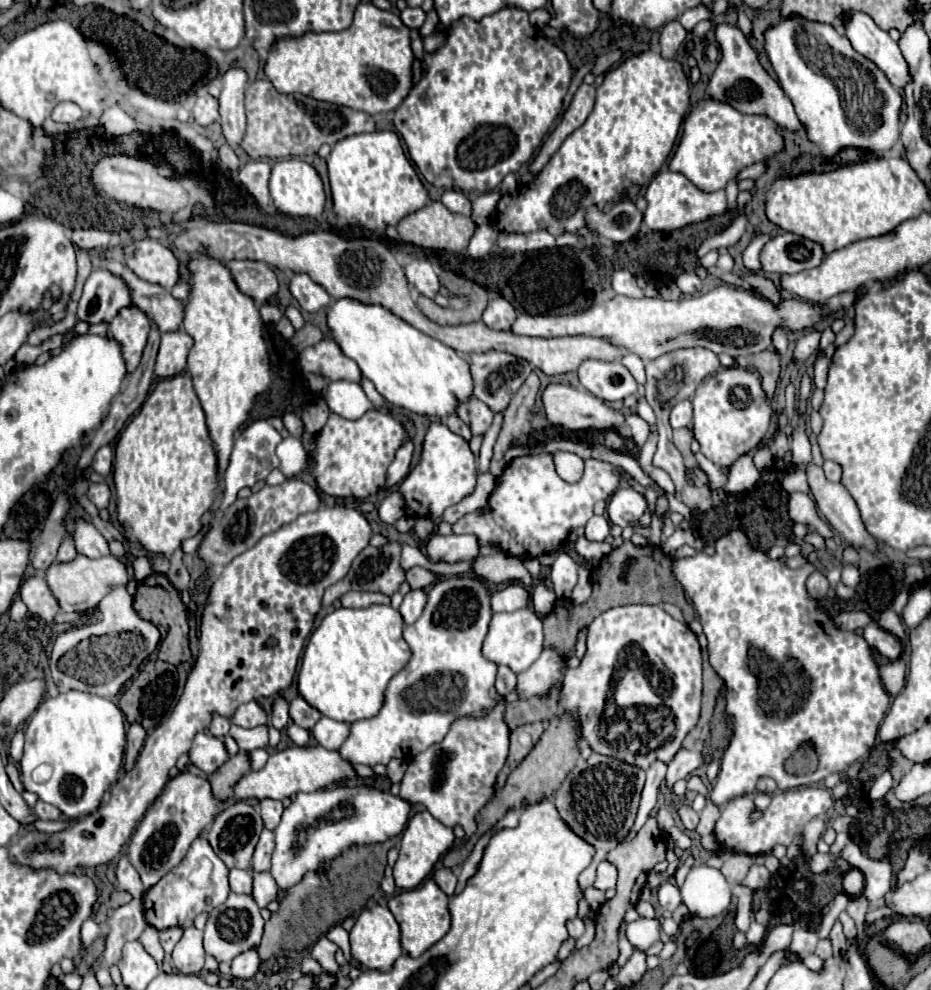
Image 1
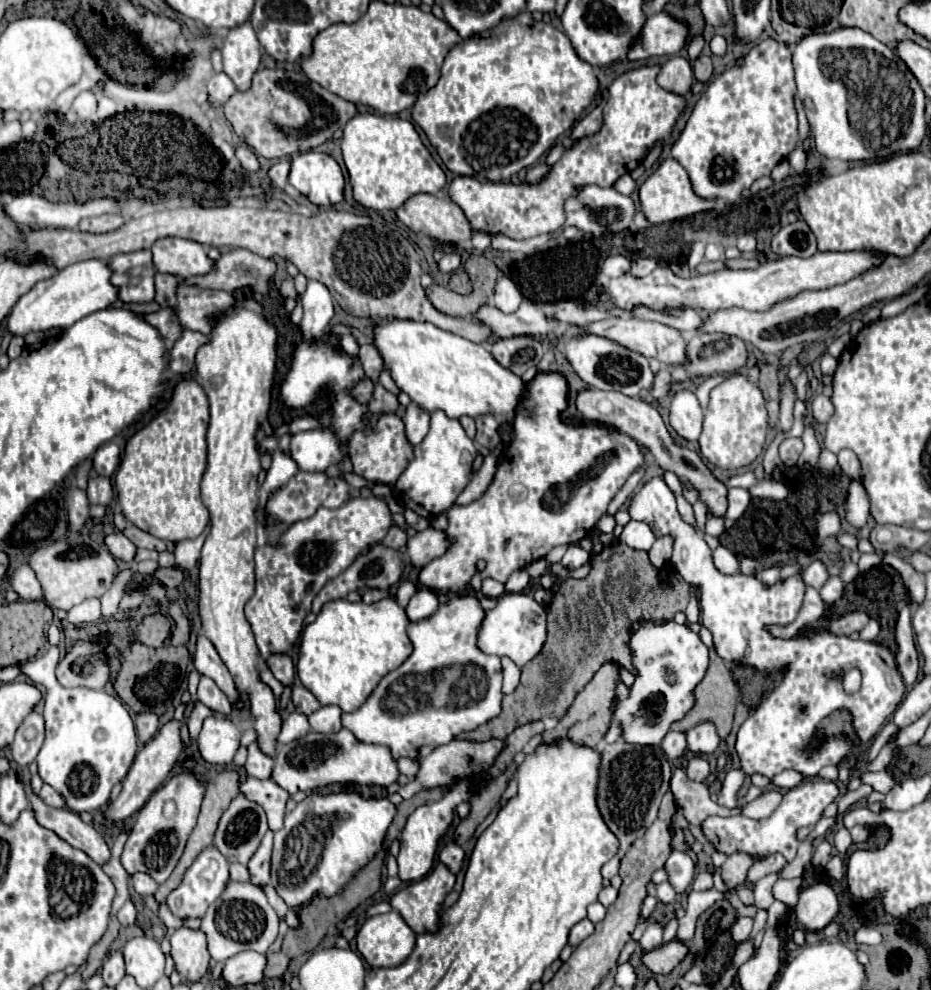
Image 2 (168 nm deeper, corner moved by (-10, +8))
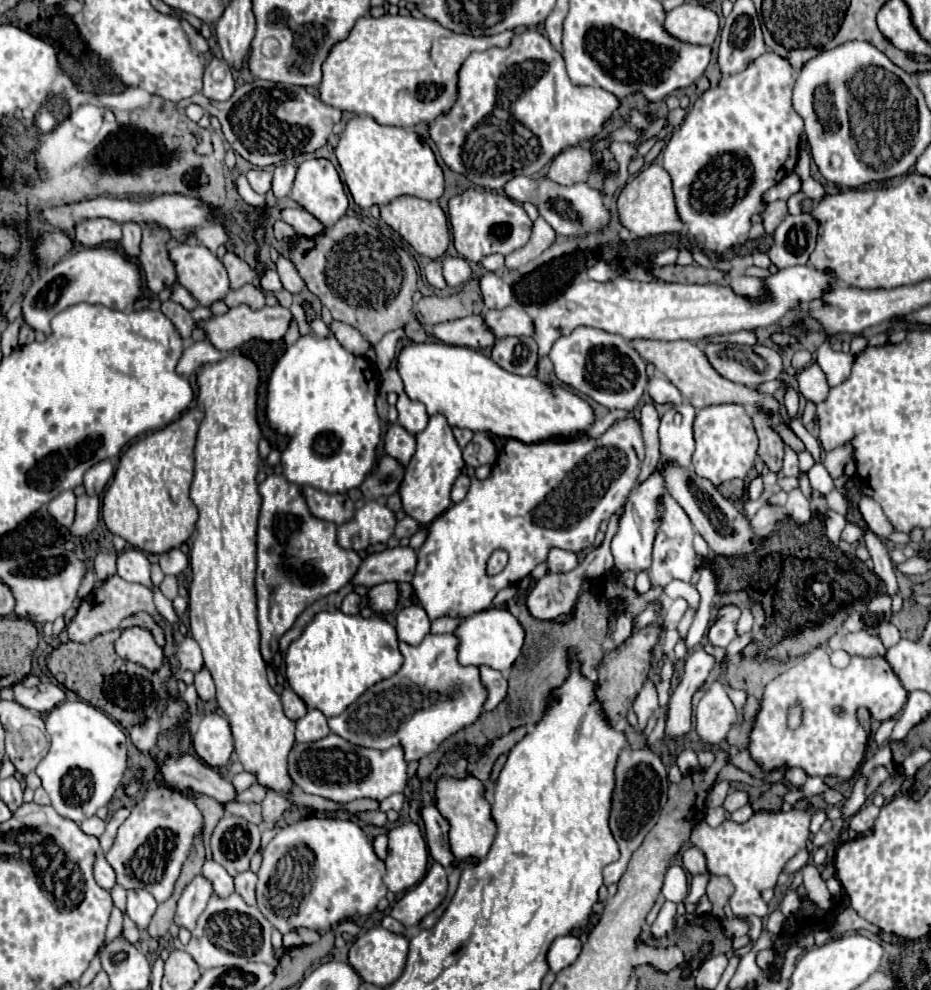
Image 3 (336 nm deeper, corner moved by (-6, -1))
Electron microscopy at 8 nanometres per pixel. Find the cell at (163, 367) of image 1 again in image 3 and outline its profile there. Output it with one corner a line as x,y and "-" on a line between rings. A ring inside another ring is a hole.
202,340
202,342
194,342
192,346
188,346
184,350
176,368
178,368
178,374
192,376
204,364
214,364
220,358
222,358
222,352
218,348
214,348
208,340

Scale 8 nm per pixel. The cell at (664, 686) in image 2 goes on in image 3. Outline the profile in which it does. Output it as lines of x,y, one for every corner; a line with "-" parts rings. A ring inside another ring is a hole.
696,648
686,658
682,680
687,686
690,686
691,690
697,690
708,678
714,664
716,664
716,658
712,654
708,654
704,648

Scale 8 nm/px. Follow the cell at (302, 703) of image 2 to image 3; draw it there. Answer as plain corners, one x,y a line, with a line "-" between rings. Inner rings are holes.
284,688
284,692
280,694
280,698
282,698
282,704
284,704
284,714
290,720
298,720
298,718
302,718
306,714
304,702
290,688

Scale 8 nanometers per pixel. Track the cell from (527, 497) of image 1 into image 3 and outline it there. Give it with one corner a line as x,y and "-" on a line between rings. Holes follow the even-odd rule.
628,416
616,422
616,428
604,432
596,440
546,440
538,444
522,444
518,440
508,440
502,454
494,462
494,470
486,480
472,480
466,498
452,504
442,516
438,516
428,526
428,536
418,550
416,574
412,578
416,602
426,610
430,622
442,616
468,618
476,612
488,610
494,596
528,576
536,564
546,560
546,548
562,548
580,552
592,548
594,536
602,520
608,520
626,500
630,488
634,488
640,466
644,460
644,442
640,432
640,420
-
494,550
508,552
506,568
496,574
486,574
486,562

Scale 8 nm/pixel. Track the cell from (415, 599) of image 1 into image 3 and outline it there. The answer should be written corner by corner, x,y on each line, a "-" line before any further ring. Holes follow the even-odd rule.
418,604
402,608
396,616
396,632
398,632
398,640
412,646
420,644
424,636
430,632
430,620
424,608

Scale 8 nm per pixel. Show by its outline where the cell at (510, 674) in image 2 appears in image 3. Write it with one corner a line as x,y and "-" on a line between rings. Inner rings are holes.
480,668
480,680
488,692
484,710
494,710
506,696
506,678
502,676
502,672
494,672
492,668

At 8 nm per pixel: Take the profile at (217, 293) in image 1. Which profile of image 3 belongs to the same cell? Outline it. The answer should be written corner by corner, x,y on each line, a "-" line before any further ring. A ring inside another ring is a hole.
230,354
216,364
206,364
198,372
198,404
204,408
204,420
196,440
196,464
194,480
190,486
190,498
196,504
200,518
196,522
196,538
190,550
192,584
190,584
190,630
198,642
204,666
210,670
216,684
216,702
230,722
236,754
246,772
256,776
256,782
280,796
288,796
296,784
288,774
288,754
294,746
294,722
286,718
280,696
272,690
266,678
266,664
260,654
260,632
256,622
256,594
254,594
254,572
256,572
256,524
262,498
258,496
258,440
260,426
256,422
256,388
258,388
258,366
242,356

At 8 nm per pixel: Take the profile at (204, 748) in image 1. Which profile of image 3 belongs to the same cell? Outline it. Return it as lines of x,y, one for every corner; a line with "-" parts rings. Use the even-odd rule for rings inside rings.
206,714
196,732
192,734
192,744
196,754
212,768
222,768
230,762
234,752
234,740
230,732
230,724
220,714

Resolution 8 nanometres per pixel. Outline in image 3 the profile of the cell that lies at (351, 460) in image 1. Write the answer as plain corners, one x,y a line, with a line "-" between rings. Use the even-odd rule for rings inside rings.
390,424
388,432
384,436
384,452
388,456
394,456
396,460
402,460
402,464
408,464
416,448
416,438
404,430
400,424

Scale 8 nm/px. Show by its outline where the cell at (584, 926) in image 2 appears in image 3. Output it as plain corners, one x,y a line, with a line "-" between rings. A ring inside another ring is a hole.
562,936
562,938
556,938
548,952
546,952
546,962
548,962
548,968
558,974
560,970
564,970
566,966
570,966
578,954
582,950
582,944
576,936

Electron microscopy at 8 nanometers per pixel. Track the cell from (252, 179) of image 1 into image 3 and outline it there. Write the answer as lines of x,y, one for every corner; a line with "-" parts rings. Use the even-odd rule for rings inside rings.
278,164
274,168
274,180
272,180
272,192
276,198
284,198
292,190
292,182
296,176
296,166
294,164

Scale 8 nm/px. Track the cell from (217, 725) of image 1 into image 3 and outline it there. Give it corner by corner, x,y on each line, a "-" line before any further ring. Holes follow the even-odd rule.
206,668
198,670
194,674
194,686
198,690
198,696
206,702
206,700
212,700
214,698
214,680
210,676
210,672

